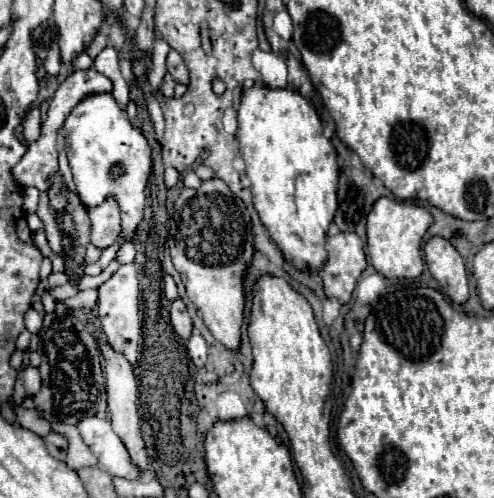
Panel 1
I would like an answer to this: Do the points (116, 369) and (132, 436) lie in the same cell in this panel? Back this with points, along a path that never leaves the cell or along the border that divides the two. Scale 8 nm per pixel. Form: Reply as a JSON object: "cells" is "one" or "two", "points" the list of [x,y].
{"cells":"one","points":[[121,405]]}

